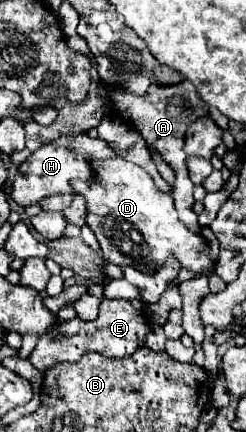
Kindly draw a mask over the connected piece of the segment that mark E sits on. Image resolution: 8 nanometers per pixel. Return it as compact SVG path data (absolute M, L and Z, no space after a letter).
M102 298L100 316L96 320L84 322L80 318L74 318L74 320L62 324L62 334L66 334L66 338L60 338L60 340L58 338L56 340L54 338L40 338L36 348L28 356L28 360L34 368L44 372L58 362L78 362L80 356L86 352L100 352L100 354L122 358L122 356L130 356L134 350L138 350L142 346L142 340L144 340L148 330L150 330L148 316L144 312L136 310L128 300Z

